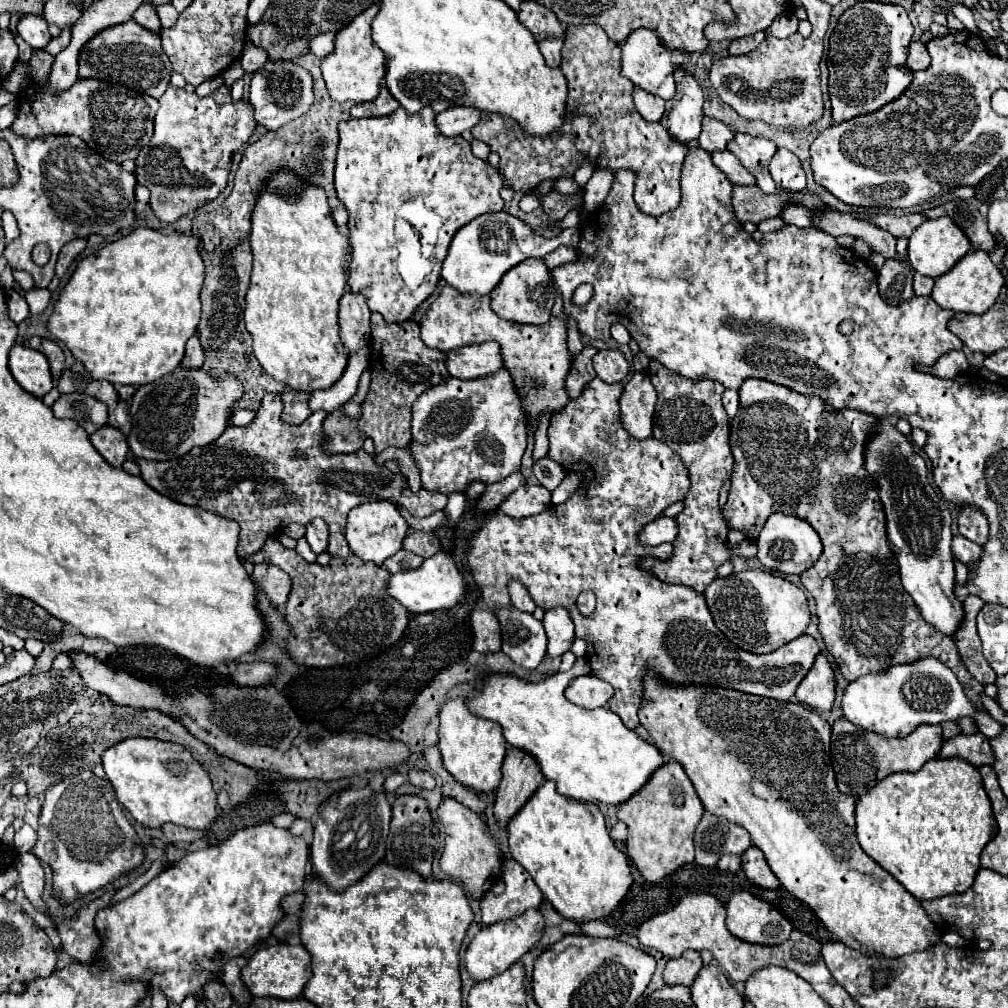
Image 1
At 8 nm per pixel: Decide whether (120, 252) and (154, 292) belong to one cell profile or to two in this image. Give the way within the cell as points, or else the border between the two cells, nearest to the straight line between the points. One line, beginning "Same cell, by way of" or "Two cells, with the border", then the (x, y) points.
Same cell, by way of (152, 262), (148, 278)

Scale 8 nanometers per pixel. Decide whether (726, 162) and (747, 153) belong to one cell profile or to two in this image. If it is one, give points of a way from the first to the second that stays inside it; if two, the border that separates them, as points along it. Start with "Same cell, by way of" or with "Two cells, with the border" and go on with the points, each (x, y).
Two cells, with the border (728, 149), (729, 152), (732, 152), (743, 163), (743, 166), (747, 167), (747, 170), (751, 171), (751, 174), (755, 175), (757, 185)

